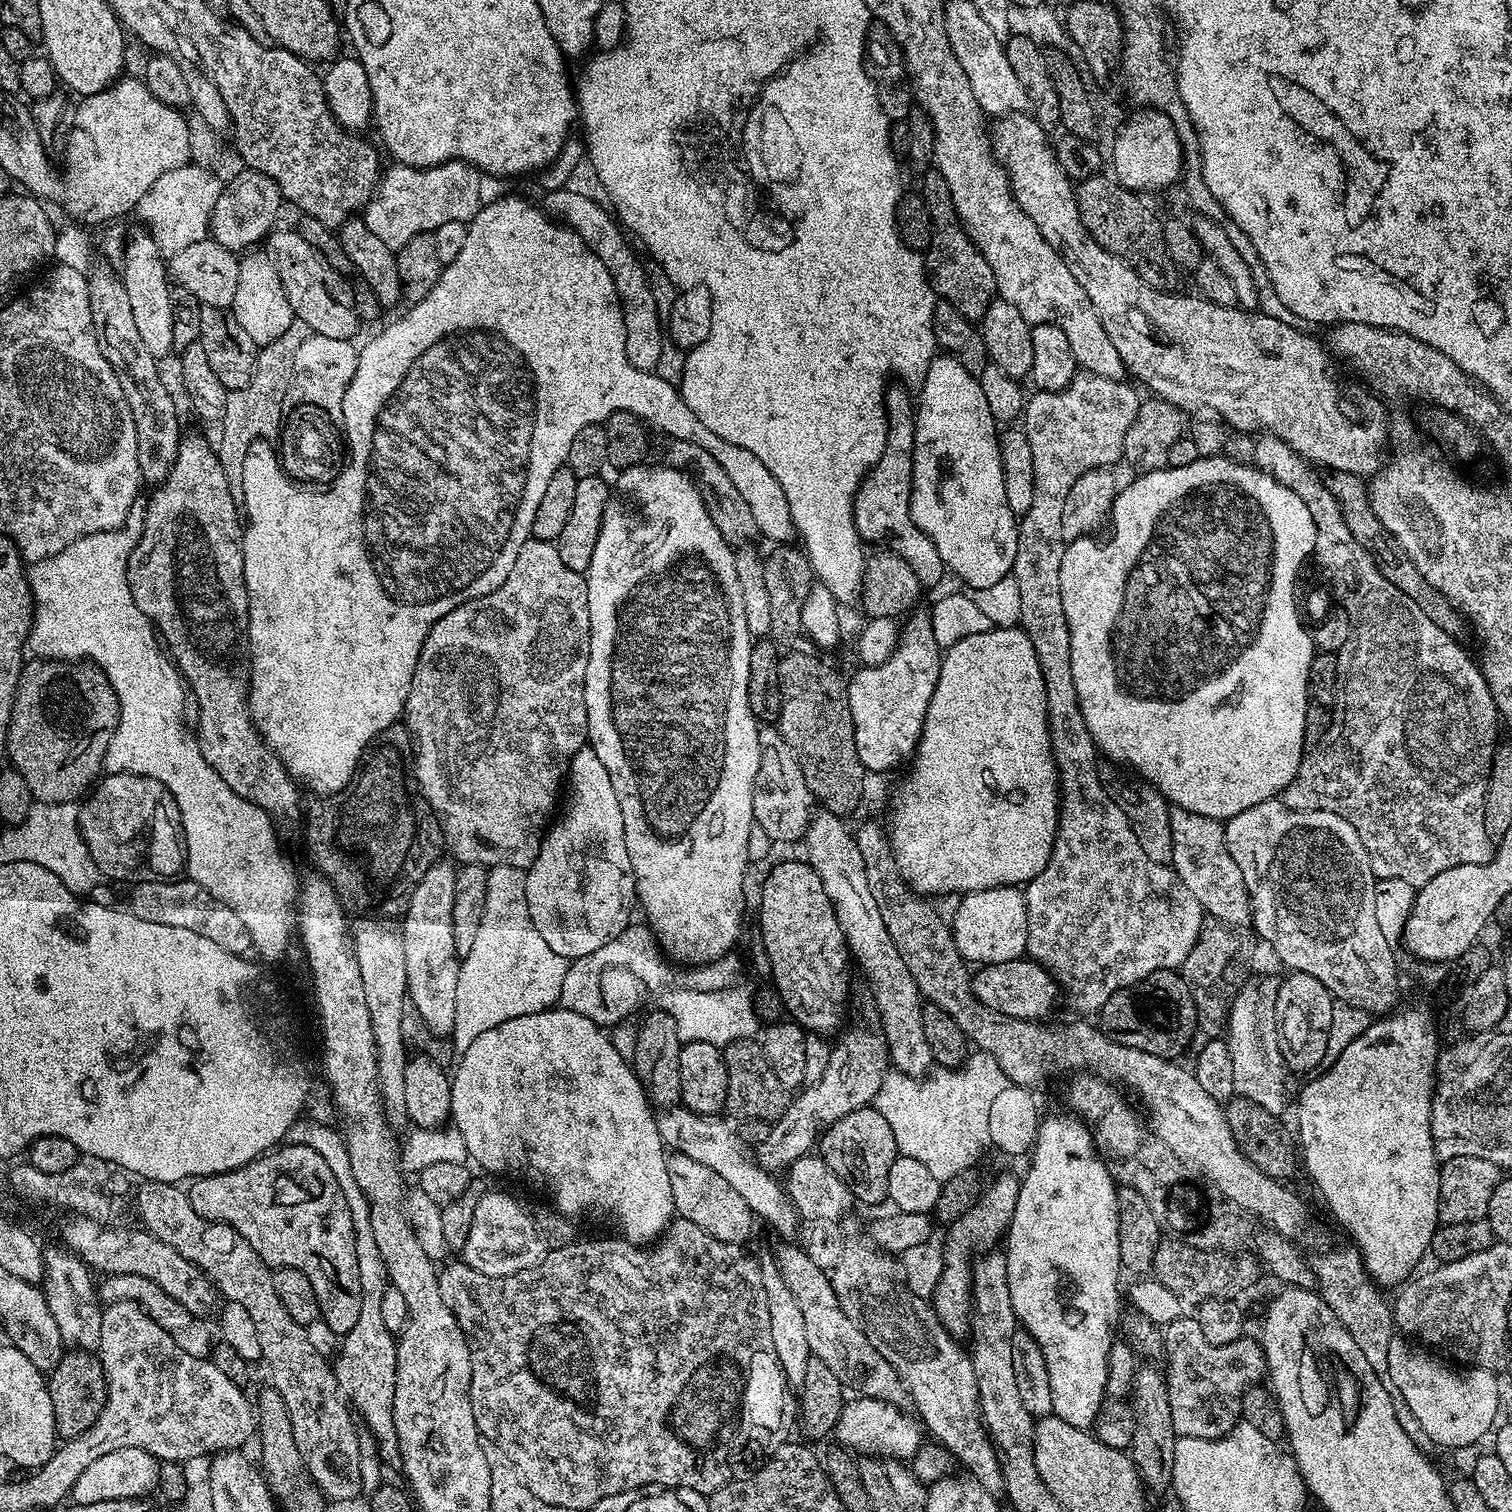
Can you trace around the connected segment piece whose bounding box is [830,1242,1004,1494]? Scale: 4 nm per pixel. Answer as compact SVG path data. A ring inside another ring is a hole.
M868 1242L846 1245L844 1253L837 1260L835 1257L830 1275L832 1289L841 1310L859 1324L878 1354L892 1364L892 1369L900 1376L901 1385L906 1389L906 1396L912 1399L912 1404L916 1407L915 1415L926 1429L927 1435L929 1432L933 1441L943 1444L959 1463L961 1460L968 1467L965 1469L979 1480L986 1491L999 1493L1004 1473L993 1438L981 1421L979 1388L972 1369L971 1355L956 1345L959 1343L944 1329L931 1303L908 1289L898 1271L897 1261L889 1253L881 1252Z

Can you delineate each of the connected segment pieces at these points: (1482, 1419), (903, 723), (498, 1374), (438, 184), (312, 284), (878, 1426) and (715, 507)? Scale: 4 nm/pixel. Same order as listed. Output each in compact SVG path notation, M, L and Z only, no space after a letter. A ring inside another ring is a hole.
M1396 1334L1390 1342L1386 1359L1387 1383L1399 1399L1400 1396L1404 1399L1404 1404L1408 1407L1409 1414L1416 1419L1417 1426L1434 1443L1441 1444L1445 1450L1461 1448L1467 1444L1480 1444L1483 1436L1488 1431L1488 1435L1493 1431L1497 1423L1496 1415L1500 1412L1500 1384L1496 1381L1497 1373L1487 1368L1459 1368L1451 1363L1443 1364L1438 1357L1431 1354L1436 1355L1427 1347Z
M913 611L903 621L900 640L896 643L896 649L892 651L886 662L882 662L876 668L861 667L860 672L854 673L848 680L848 705L854 722L854 742L858 750L858 758L869 773L888 772L891 768L898 767L903 760L911 761L920 744L926 710L930 706L934 686L938 686L938 674L942 659L942 650L934 638L932 617L927 611L920 611Z
M673 1219L672 1223L660 1239L651 1246L637 1246L623 1238L616 1240L580 1240L575 1242L564 1242L556 1249L545 1251L544 1257L530 1270L522 1270L518 1274L510 1274L502 1278L494 1278L486 1274L478 1274L469 1264L457 1262L449 1263L449 1268L441 1267L439 1269L440 1281L438 1290L442 1290L442 1302L454 1314L458 1326L463 1330L464 1337L468 1339L468 1349L472 1355L472 1373L470 1374L470 1402L474 1410L476 1419L476 1429L480 1431L481 1437L489 1444L496 1444L500 1448L504 1459L516 1468L517 1474L524 1480L524 1484L535 1494L542 1502L553 1504L554 1506L568 1507L571 1510L584 1508L591 1510L602 1498L610 1498L614 1494L629 1492L631 1488L646 1488L649 1486L659 1486L665 1490L675 1490L678 1488L689 1488L695 1492L711 1494L716 1492L722 1486L726 1486L732 1480L743 1480L745 1476L756 1471L768 1457L774 1455L778 1446L782 1446L789 1439L788 1432L784 1429L784 1407L788 1404L788 1394L790 1387L787 1378L784 1376L783 1367L775 1354L774 1342L771 1341L770 1312L767 1310L765 1287L762 1284L762 1270L760 1269L759 1259L754 1255L747 1256L745 1249L738 1244L727 1244L710 1234L706 1234L694 1222L689 1220Z
M448 160L445 164L430 166L429 168L415 168L409 164L393 163L392 169L383 173L382 179L372 197L363 209L362 218L371 232L386 246L398 250L423 232L434 231L442 222L462 222L468 224L478 215L482 207L480 200L481 173L472 164L464 160Z
M273 231L267 237L266 244L272 247L271 255L274 257L286 298L292 307L293 317L306 322L310 332L317 337L326 340L352 340L355 337L356 324L358 325L355 307L351 303L343 304L342 301L335 300L331 290L324 285L323 272L326 272L326 268L320 252L314 250L310 242L302 239L299 231L280 231Z
M860 1396L855 1399L849 1399L845 1403L838 1418L834 1433L835 1443L856 1454L865 1452L868 1456L884 1456L883 1458L901 1462L911 1461L922 1443L921 1425L911 1415L908 1417L906 1413L899 1412L895 1403L874 1400L870 1396Z
M672 440L669 445L668 457L666 457L668 467L680 469L696 481L697 488L704 496L708 516L714 522L714 526L718 526L726 542L733 546L751 545L753 543L751 540L760 536L758 522L754 522L754 514L750 514L750 506L746 506L742 494L738 494L738 489L730 482L726 470L722 470L722 466L714 462L714 457L706 454L706 450L702 450L702 446L694 446L694 442Z

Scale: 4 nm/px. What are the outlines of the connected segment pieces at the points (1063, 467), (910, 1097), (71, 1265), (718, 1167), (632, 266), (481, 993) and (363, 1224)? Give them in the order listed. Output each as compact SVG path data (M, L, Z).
M1080 370L1077 371L1071 386L1064 388L1061 392L1033 391L1027 397L1024 405L1024 415L1022 417L1022 428L1023 431L1028 433L1030 450L1034 453L1034 502L1030 502L1030 510L1026 510L1026 514L1019 517L1018 520L1018 527L1020 529L1020 533L1018 534L1018 554L1014 558L1011 575L1016 577L1019 593L1021 594L1021 616L1018 624L1030 638L1030 642L1034 646L1034 654L1038 654L1038 662L1042 666L1042 678L1046 682L1048 729L1050 730L1050 742L1052 743L1056 772L1060 776L1060 817L1058 818L1056 841L1052 847L1050 862L1046 862L1046 870L1042 870L1042 874L1038 874L1038 878L1034 878L1030 883L1023 885L1022 888L1024 901L1026 902L1026 918L1028 919L1027 955L1047 970L1052 979L1062 989L1063 995L1064 992L1068 995L1068 1004L1070 1007L1077 1008L1080 1012L1092 1012L1092 1014L1099 1013L1104 1003L1118 990L1122 990L1126 986L1138 982L1158 970L1166 970L1167 968L1173 970L1179 969L1183 965L1186 954L1190 954L1190 950L1198 938L1200 929L1206 923L1206 913L1203 906L1194 898L1194 894L1190 894L1190 890L1186 890L1186 886L1182 886L1182 882L1177 878L1176 873L1172 871L1171 867L1159 864L1158 862L1150 862L1150 858L1146 858L1146 854L1142 851L1142 846L1138 846L1138 838L1134 838L1134 830L1130 826L1126 814L1122 814L1122 810L1112 801L1110 794L1104 789L1103 782L1100 781L1100 764L1098 763L1098 759L1096 760L1098 749L1094 738L1090 734L1090 730L1086 726L1086 718L1078 706L1078 690L1074 690L1074 670L1070 670L1070 630L1066 622L1066 614L1062 610L1060 559L1062 558L1066 544L1060 538L1060 519L1062 518L1062 506L1066 502L1066 494L1070 494L1070 486L1074 486L1074 482L1078 482L1078 478L1082 478L1082 474L1086 474L1095 468L1106 468L1115 465L1115 460L1117 459L1119 461L1123 457L1126 430L1130 430L1130 426L1138 414L1141 403L1142 396L1139 396L1128 385L1128 382L1102 378L1101 376L1095 376L1092 372Z
M976 1050L961 1067L936 1070L920 1079L895 1070L889 1071L878 1090L874 1107L880 1111L882 1118L886 1118L890 1130L894 1130L897 1153L918 1158L918 1162L922 1162L922 1166L926 1166L934 1178L943 1182L971 1169L976 1164L975 1160L983 1154L984 1147L989 1147L990 1105L1008 1087L1010 1082L1002 1072L1002 1066L998 1066L990 1054Z
M64 1246L44 1248L42 1291L50 1306L50 1314L54 1314L54 1322L58 1322L60 1337L65 1345L76 1350L96 1350L102 1342L104 1308L91 1275L88 1265L75 1252Z
M677 1106L661 1111L656 1116L658 1134L662 1142L672 1152L686 1154L686 1158L694 1158L694 1162L702 1162L702 1166L710 1166L714 1174L722 1174L738 1194L750 1206L753 1217L765 1220L780 1236L795 1237L798 1232L798 1217L792 1207L785 1189L775 1175L757 1164L753 1153L737 1136L737 1129L731 1124L723 1124L719 1115L703 1116L683 1106Z
M557 186L553 192L546 193L542 207L549 216L574 229L582 238L582 242L586 242L586 246L590 246L590 250L594 250L594 254L602 258L602 266L610 270L620 295L620 302L624 305L624 321L628 327L626 354L638 370L655 372L658 360L662 357L662 348L666 345L666 332L659 318L649 273L645 265L640 265L635 250L628 245L629 237L625 229L605 205L585 198L582 194L570 194L570 190L563 186Z
M501 864L488 868L486 882L486 910L484 924L478 926L478 934L474 938L474 947L470 954L462 957L458 974L458 999L454 1005L454 1030L451 1041L457 1049L462 1050L478 1038L478 1034L486 1034L486 1030L494 1030L494 1026L502 1026L502 1022L510 1022L510 1018L522 1018L522 1014L543 1012L560 1003L560 987L566 977L569 961L564 960L542 939L542 934L534 930L534 922L530 918L530 910L526 906L526 882L524 872L514 866Z
M301 1118L290 1126L286 1140L290 1144L310 1146L310 1150L322 1154L326 1166L330 1166L330 1171L334 1173L334 1178L338 1178L338 1186L342 1186L342 1194L346 1194L346 1206L350 1206L350 1218L354 1222L354 1234L356 1235L356 1257L358 1258L360 1275L367 1284L373 1286L384 1284L386 1280L384 1259L376 1249L374 1230L372 1229L372 1210L368 1207L368 1200L365 1198L363 1190L358 1186L358 1182L354 1182L354 1170L350 1170L350 1154L344 1145L343 1135L337 1129L335 1132L328 1124L319 1124L316 1120Z

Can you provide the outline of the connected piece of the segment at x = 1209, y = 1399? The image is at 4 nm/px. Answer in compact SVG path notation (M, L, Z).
M1188 1314L1170 1322L1163 1331L1162 1356L1168 1359L1166 1381L1177 1437L1217 1440L1228 1435L1241 1419L1240 1403L1246 1390L1265 1379L1268 1363L1263 1343L1259 1339L1251 1340L1251 1335L1245 1334L1234 1342L1214 1346L1202 1338L1198 1322Z

